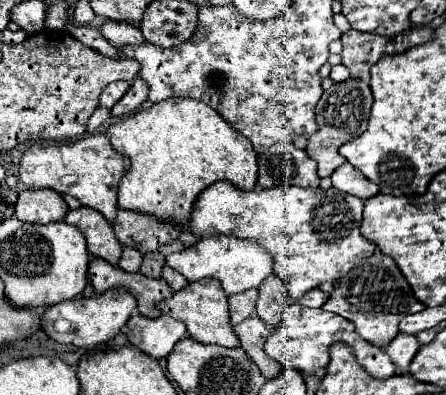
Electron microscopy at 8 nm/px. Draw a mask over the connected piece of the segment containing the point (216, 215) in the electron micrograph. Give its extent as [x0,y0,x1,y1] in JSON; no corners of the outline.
[189,180,375,298]

